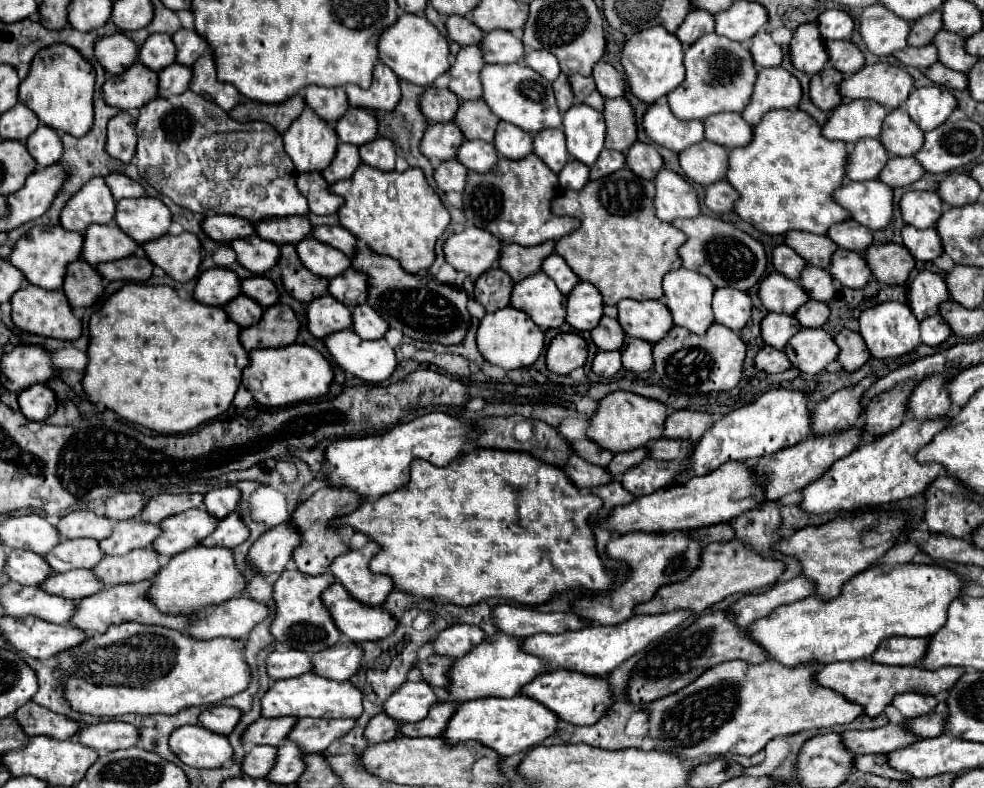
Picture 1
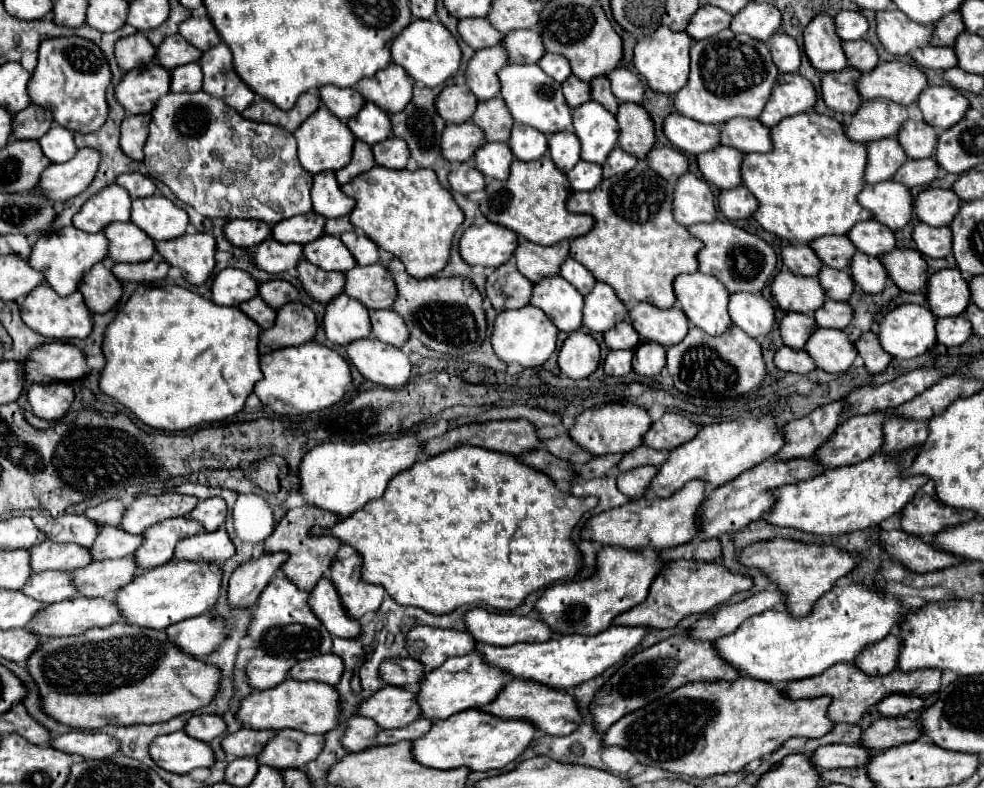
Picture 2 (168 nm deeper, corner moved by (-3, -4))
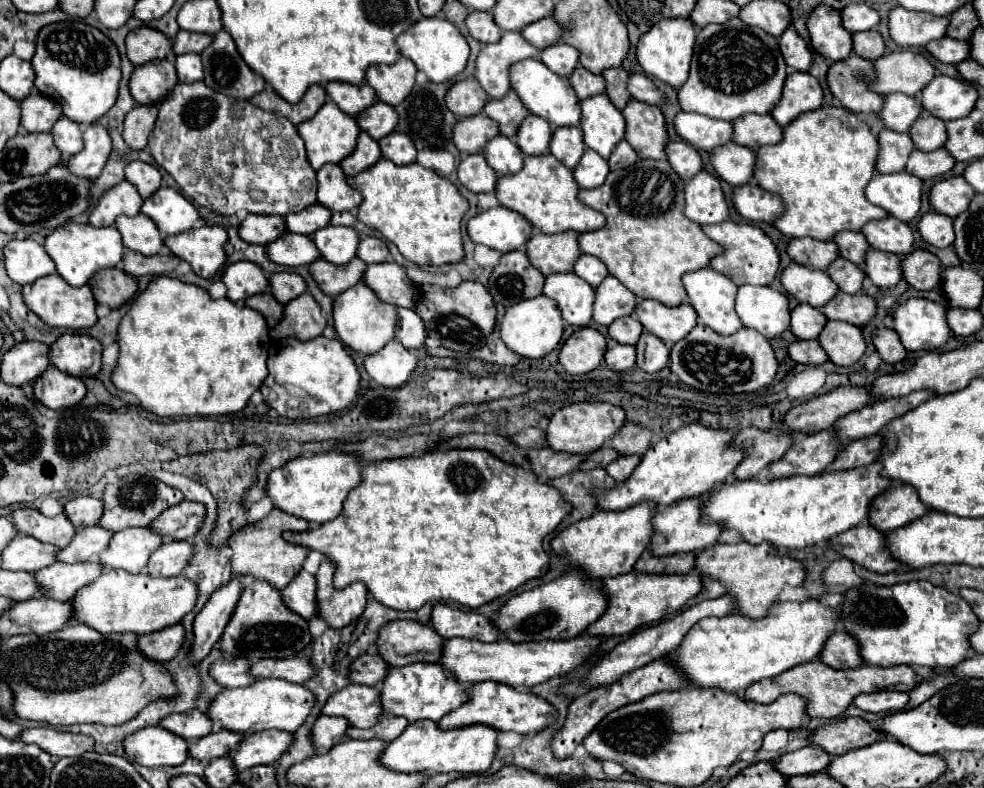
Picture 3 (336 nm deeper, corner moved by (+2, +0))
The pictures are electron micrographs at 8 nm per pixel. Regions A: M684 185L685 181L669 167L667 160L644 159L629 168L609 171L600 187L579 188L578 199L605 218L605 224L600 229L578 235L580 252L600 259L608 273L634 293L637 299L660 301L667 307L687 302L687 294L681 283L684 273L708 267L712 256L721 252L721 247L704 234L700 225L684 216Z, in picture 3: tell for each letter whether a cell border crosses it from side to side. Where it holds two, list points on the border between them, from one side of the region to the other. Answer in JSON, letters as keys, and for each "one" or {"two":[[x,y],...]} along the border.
{"A":"one"}

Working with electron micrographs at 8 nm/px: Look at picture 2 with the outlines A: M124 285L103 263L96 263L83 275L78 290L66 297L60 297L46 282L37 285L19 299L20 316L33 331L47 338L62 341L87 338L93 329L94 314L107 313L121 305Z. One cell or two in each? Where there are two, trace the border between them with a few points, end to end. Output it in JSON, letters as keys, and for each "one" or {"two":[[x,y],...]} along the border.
{"A":{"two":[[77,290],[83,295],[86,306],[93,314]]}}

